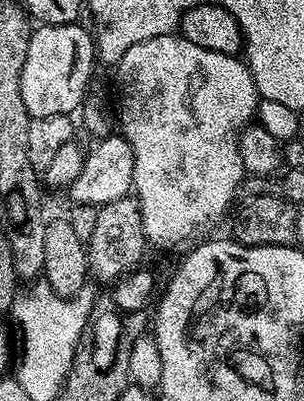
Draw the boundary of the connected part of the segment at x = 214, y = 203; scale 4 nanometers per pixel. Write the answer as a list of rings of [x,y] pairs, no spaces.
[[[175,32],[153,36],[153,40],[141,40],[141,44],[133,44],[133,48],[129,48],[129,52],[125,52],[125,56],[121,56],[115,72],[115,78],[119,81],[120,127],[118,126],[118,129],[121,131],[124,140],[129,144],[129,148],[133,148],[133,178],[131,184],[134,197],[139,200],[141,220],[147,241],[152,247],[156,246],[159,250],[175,250],[178,246],[183,246],[182,248],[190,247],[206,235],[203,234],[206,230],[213,229],[215,222],[222,220],[223,213],[227,209],[227,213],[232,209],[233,203],[236,201],[235,193],[241,190],[244,185],[245,171],[241,164],[239,134],[246,126],[252,125],[261,101],[259,90],[255,86],[255,77],[251,74],[250,68],[242,57],[213,52],[209,48],[201,48],[201,44],[193,44],[189,39]]]

